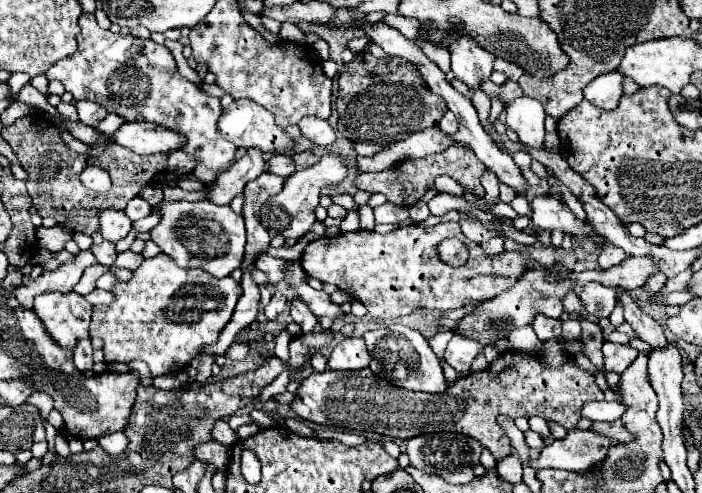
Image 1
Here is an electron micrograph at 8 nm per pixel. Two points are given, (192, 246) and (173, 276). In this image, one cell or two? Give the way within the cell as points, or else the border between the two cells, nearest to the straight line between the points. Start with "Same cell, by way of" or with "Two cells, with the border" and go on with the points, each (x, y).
Two cells, with the border (162, 252), (171, 256), (174, 262), (183, 269), (199, 268), (212, 274), (214, 278), (230, 277)

